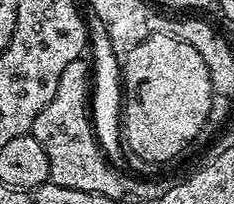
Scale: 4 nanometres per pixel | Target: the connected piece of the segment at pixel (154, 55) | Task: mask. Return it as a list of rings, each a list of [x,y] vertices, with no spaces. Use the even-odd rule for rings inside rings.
[[[170,32],[137,44],[131,50],[131,62],[123,63],[127,66],[127,86],[131,86],[131,110],[127,110],[131,146],[142,159],[163,164],[203,134],[213,97],[211,70],[197,48]]]

